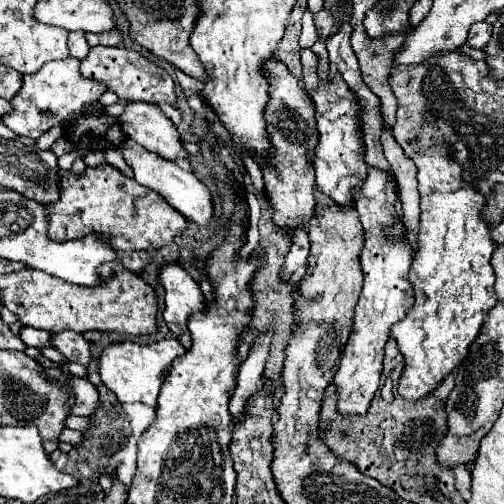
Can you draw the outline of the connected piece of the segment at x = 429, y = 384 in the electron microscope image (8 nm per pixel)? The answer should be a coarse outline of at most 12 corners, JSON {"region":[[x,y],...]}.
{"region":[[444,141],[412,155],[414,305],[392,335],[416,401],[496,305],[484,195]]}

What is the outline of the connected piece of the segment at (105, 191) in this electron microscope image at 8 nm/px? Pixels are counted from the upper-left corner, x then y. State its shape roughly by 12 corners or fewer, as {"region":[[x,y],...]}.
{"region":[[112,165],[62,171],[48,237],[156,251],[188,221]]}

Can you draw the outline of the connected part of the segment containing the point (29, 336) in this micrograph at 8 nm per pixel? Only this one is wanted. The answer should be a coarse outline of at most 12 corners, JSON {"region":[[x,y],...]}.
{"region":[[22,327],[20,339],[28,347],[52,347],[52,333]]}

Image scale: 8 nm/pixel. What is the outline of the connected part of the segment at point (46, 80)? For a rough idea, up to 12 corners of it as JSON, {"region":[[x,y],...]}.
{"region":[[78,59],[24,75],[2,121],[38,139],[84,113],[108,87]]}

